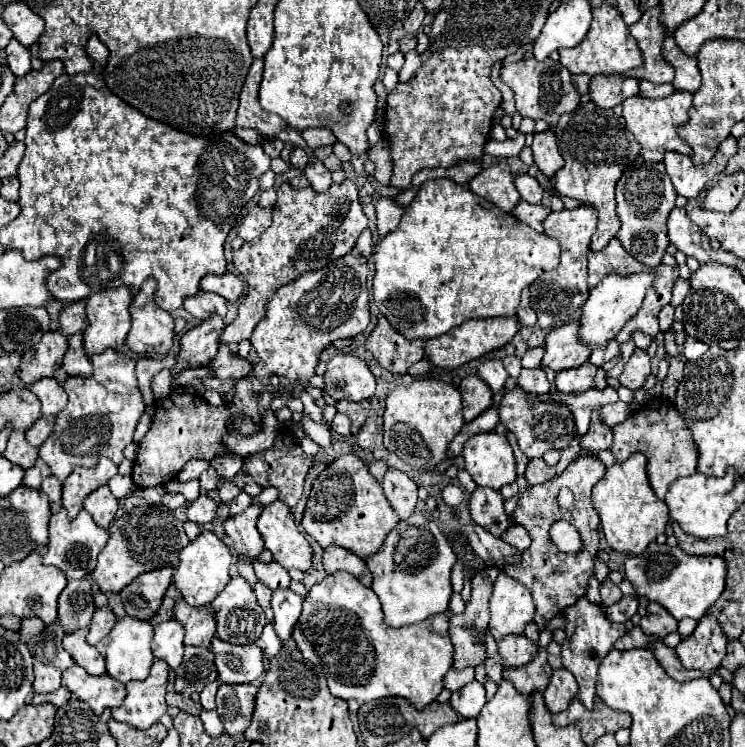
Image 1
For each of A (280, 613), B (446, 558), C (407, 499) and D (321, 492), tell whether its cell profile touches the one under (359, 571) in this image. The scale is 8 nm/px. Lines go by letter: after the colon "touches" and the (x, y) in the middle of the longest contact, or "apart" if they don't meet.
A: apart
B: touches (367, 565)
C: apart
D: touches (346, 549)

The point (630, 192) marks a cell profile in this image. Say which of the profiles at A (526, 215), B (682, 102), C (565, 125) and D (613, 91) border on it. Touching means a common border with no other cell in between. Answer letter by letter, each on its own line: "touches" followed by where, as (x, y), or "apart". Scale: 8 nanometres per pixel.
A: apart
B: touches (649, 160)
C: touches (617, 217)
D: apart

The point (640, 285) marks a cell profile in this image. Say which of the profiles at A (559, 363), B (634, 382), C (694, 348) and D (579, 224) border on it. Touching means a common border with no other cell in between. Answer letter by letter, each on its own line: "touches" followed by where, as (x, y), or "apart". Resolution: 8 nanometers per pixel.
A: touches (579, 338)
B: apart
C: apart
D: touches (583, 304)

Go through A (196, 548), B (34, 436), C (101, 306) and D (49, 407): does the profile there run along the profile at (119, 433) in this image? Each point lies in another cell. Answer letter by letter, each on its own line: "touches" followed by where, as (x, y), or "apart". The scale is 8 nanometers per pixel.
A: apart
B: touches (50, 433)
C: touches (103, 351)
D: touches (67, 400)

